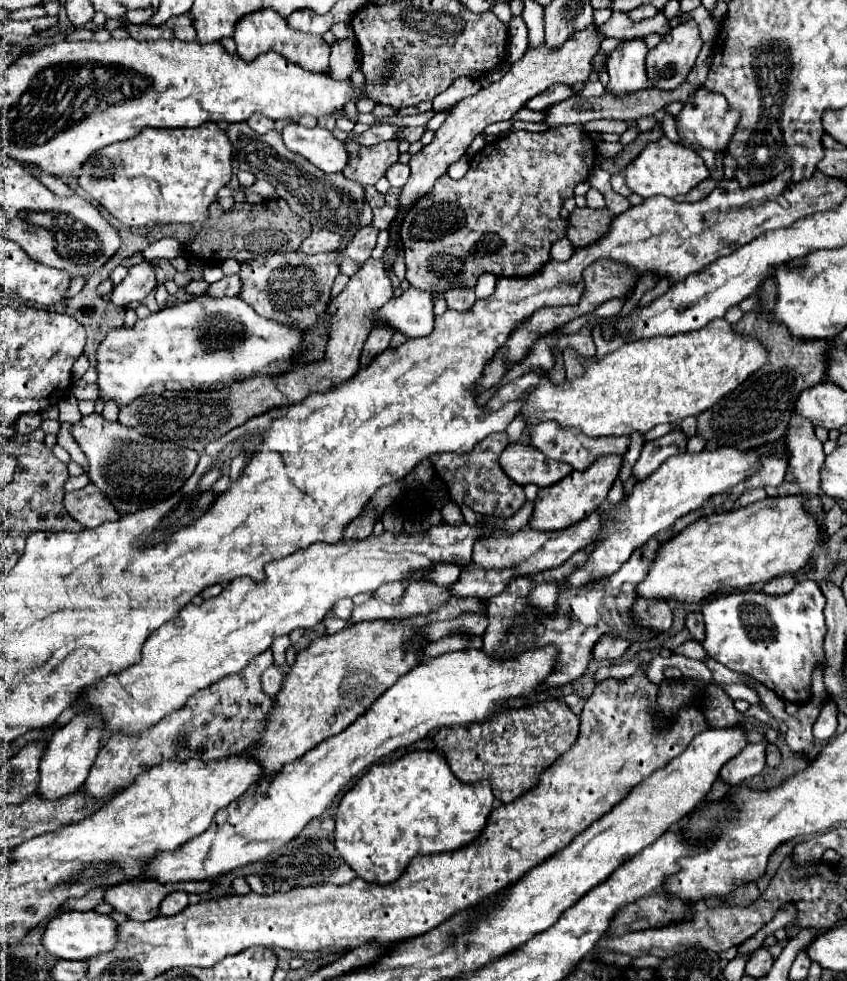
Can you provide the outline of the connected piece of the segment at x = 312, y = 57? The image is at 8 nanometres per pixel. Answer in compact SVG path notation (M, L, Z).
M256 11L254 15L244 15L236 27L234 27L234 41L238 45L238 55L244 61L254 59L260 53L266 53L268 49L278 51L286 59L310 69L310 71L328 71L328 55L330 55L330 45L318 37L310 35L304 31L294 31L286 19L278 15L278 11Z

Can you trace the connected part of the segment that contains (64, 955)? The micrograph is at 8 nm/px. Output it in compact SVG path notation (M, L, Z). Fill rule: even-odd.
M70 911L70 913L60 913L52 917L46 923L40 939L40 945L50 955L56 955L60 959L74 959L74 961L82 961L82 959L112 951L114 943L116 943L116 921L112 921L108 915L98 915L94 911L86 911L86 913Z

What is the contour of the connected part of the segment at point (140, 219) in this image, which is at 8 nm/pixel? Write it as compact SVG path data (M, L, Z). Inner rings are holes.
M204 123L194 129L170 129L158 131L146 127L134 139L126 143L114 143L102 151L90 155L88 163L80 169L80 187L100 203L110 215L114 215L126 227L146 227L154 223L198 223L206 219L206 209L216 201L218 191L232 177L232 145L228 135L216 123Z

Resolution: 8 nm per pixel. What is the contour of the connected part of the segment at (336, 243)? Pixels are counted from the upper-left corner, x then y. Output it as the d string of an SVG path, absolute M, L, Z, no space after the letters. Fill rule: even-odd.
M316 229L312 231L300 245L300 251L304 253L324 253L324 251L338 251L342 247L342 237L338 233Z

